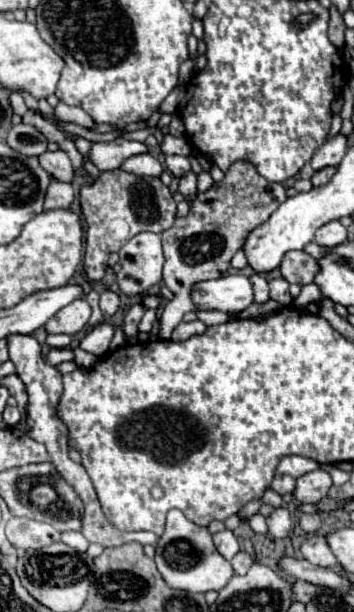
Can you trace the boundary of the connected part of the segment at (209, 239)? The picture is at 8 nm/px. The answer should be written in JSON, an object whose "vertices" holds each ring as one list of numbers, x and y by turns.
{"vertices":[[237,160,221,182,213,184,207,192,199,192,191,200,191,208,185,218,175,218,175,224,163,232,163,284,175,296,165,304,159,318,161,340,169,340,175,326,193,310,193,302,189,302,189,286,201,278,223,276,229,270,233,254,245,244,249,232,261,226,285,200,287,194,281,184,267,182,251,162]]}

